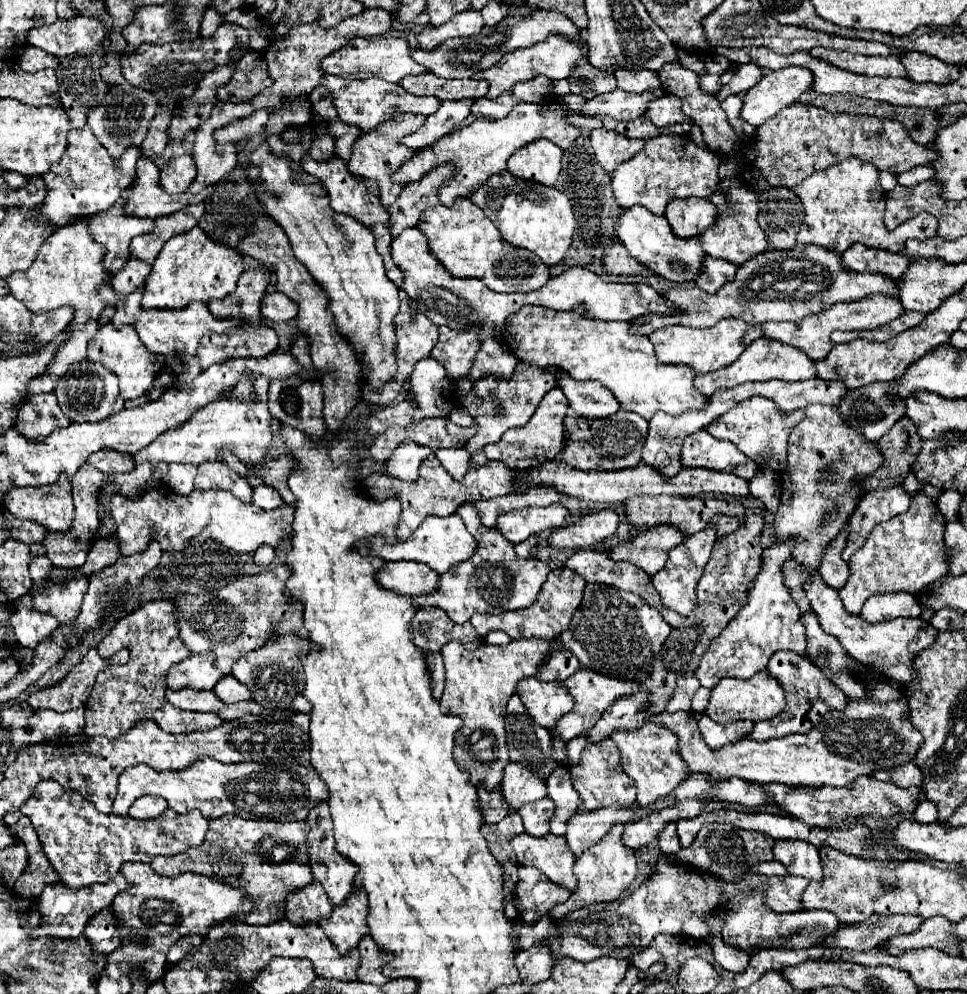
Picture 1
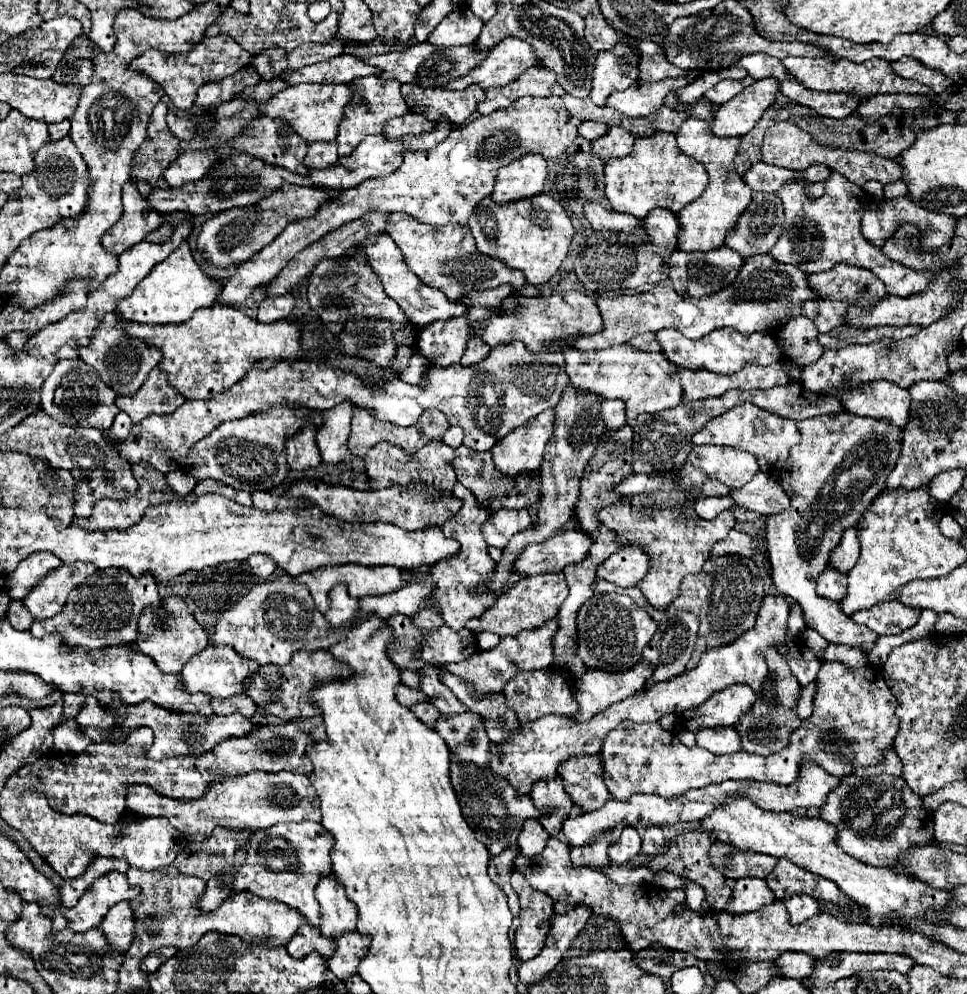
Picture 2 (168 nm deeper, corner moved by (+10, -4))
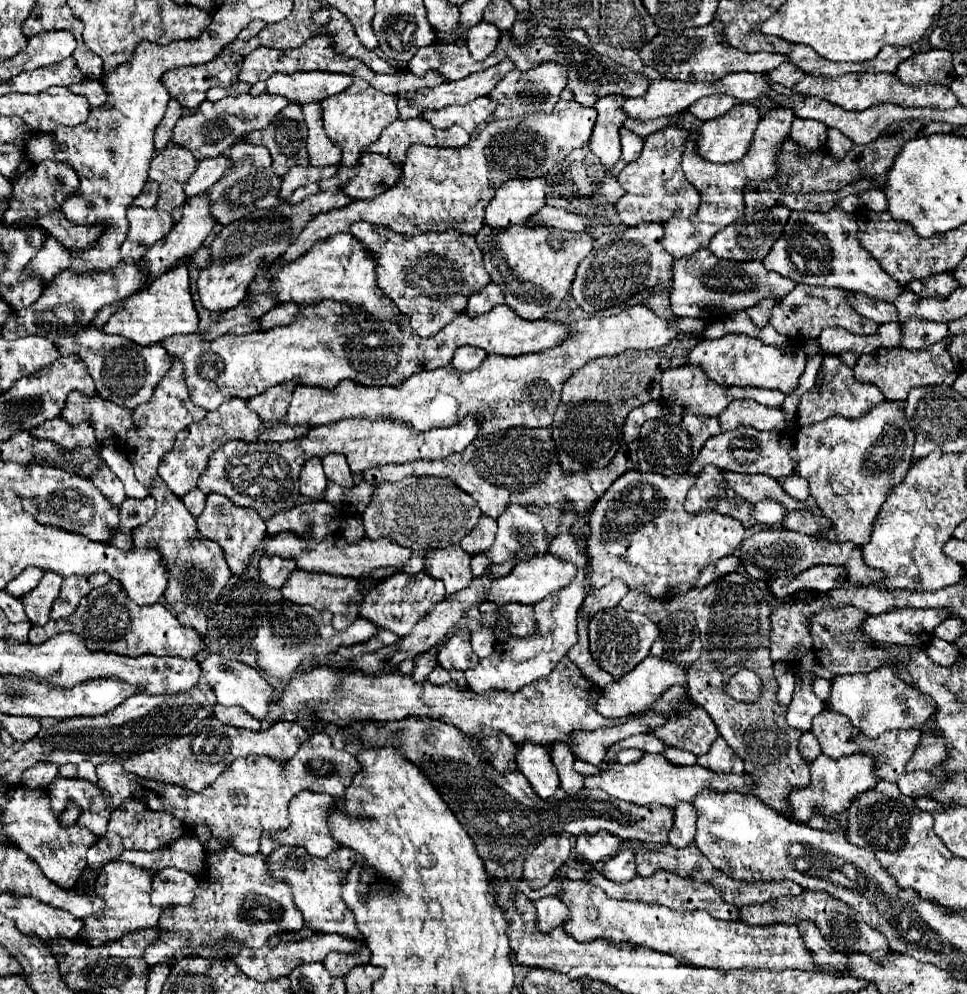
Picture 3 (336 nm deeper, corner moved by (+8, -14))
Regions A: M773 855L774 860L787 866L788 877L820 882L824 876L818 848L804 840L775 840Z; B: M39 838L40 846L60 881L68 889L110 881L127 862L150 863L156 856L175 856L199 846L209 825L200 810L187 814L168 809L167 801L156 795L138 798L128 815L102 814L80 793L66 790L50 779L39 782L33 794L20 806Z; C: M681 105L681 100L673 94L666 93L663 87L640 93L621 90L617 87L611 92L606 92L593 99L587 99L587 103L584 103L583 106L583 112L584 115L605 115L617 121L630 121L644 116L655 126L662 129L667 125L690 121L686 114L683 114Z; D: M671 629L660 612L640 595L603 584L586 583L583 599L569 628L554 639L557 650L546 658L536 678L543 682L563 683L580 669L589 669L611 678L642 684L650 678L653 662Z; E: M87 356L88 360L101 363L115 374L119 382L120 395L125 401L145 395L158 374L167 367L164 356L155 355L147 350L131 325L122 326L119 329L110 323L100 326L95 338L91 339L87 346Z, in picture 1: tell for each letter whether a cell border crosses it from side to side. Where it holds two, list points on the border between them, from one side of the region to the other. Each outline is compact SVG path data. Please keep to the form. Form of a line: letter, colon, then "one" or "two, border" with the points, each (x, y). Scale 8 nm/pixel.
A: one
B: two, border (167, 809), (154, 817), (146, 819), (139, 819), (128, 815)
C: two, border (665, 92), (646, 107), (644, 115)
D: two, border (560, 637), (559, 640), (577, 658), (580, 668)
E: one

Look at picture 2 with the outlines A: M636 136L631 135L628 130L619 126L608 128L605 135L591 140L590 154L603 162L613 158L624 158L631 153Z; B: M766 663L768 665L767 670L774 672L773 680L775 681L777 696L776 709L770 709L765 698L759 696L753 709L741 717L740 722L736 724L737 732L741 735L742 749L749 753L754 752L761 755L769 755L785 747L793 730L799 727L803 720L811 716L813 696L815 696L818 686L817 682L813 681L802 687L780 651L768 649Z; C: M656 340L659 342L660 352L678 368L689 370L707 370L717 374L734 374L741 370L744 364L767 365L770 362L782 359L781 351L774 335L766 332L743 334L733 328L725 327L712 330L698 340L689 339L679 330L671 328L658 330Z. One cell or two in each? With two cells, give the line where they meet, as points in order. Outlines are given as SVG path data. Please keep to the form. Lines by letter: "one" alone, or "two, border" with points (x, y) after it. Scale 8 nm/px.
A: one
B: two, border (802, 687), (798, 693), (796, 704), (797, 715), (801, 721)
C: one

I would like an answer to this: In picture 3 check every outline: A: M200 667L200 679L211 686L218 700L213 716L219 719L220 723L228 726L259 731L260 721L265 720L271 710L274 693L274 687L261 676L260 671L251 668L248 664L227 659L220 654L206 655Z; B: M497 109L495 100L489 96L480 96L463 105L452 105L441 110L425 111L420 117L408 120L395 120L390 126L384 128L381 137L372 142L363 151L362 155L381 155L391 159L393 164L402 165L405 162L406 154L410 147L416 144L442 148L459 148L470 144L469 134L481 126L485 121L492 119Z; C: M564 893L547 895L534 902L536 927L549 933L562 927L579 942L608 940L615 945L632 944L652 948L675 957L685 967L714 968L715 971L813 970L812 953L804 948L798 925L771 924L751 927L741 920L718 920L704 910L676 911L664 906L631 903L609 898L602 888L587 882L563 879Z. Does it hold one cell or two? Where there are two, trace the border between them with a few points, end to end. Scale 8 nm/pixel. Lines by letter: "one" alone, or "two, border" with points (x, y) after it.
A: two, border (218, 704), (240, 706), (259, 721)
B: two, border (420, 117), (441, 129), (446, 129), (456, 124), (459, 125), (468, 134)
C: two, border (557, 897), (566, 905), (570, 916), (562, 927)

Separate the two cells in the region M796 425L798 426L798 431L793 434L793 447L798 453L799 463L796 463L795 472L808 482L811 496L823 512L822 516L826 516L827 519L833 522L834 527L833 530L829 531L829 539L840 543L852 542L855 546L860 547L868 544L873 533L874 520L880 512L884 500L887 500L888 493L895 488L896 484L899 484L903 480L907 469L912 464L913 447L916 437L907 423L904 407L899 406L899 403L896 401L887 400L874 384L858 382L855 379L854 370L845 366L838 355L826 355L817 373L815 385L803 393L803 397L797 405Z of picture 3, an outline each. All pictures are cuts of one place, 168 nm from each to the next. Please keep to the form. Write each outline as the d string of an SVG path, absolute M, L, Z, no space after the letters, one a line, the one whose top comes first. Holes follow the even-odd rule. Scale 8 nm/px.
M826 355L817 373L815 385L803 393L797 405L796 425L798 427L811 426L835 415L844 416L844 418L859 418L873 406L878 406L885 400L885 396L874 384L858 382L855 379L854 370L845 366L838 355Z
M887 399L859 418L835 415L811 426L798 427L798 431L793 434L793 447L799 456L795 472L808 482L811 496L823 512L822 516L833 522L833 530L828 534L830 540L852 542L860 547L869 543L874 520L884 500L887 500L888 493L896 484L903 480L912 464L915 439L915 433L907 423L904 407Z

